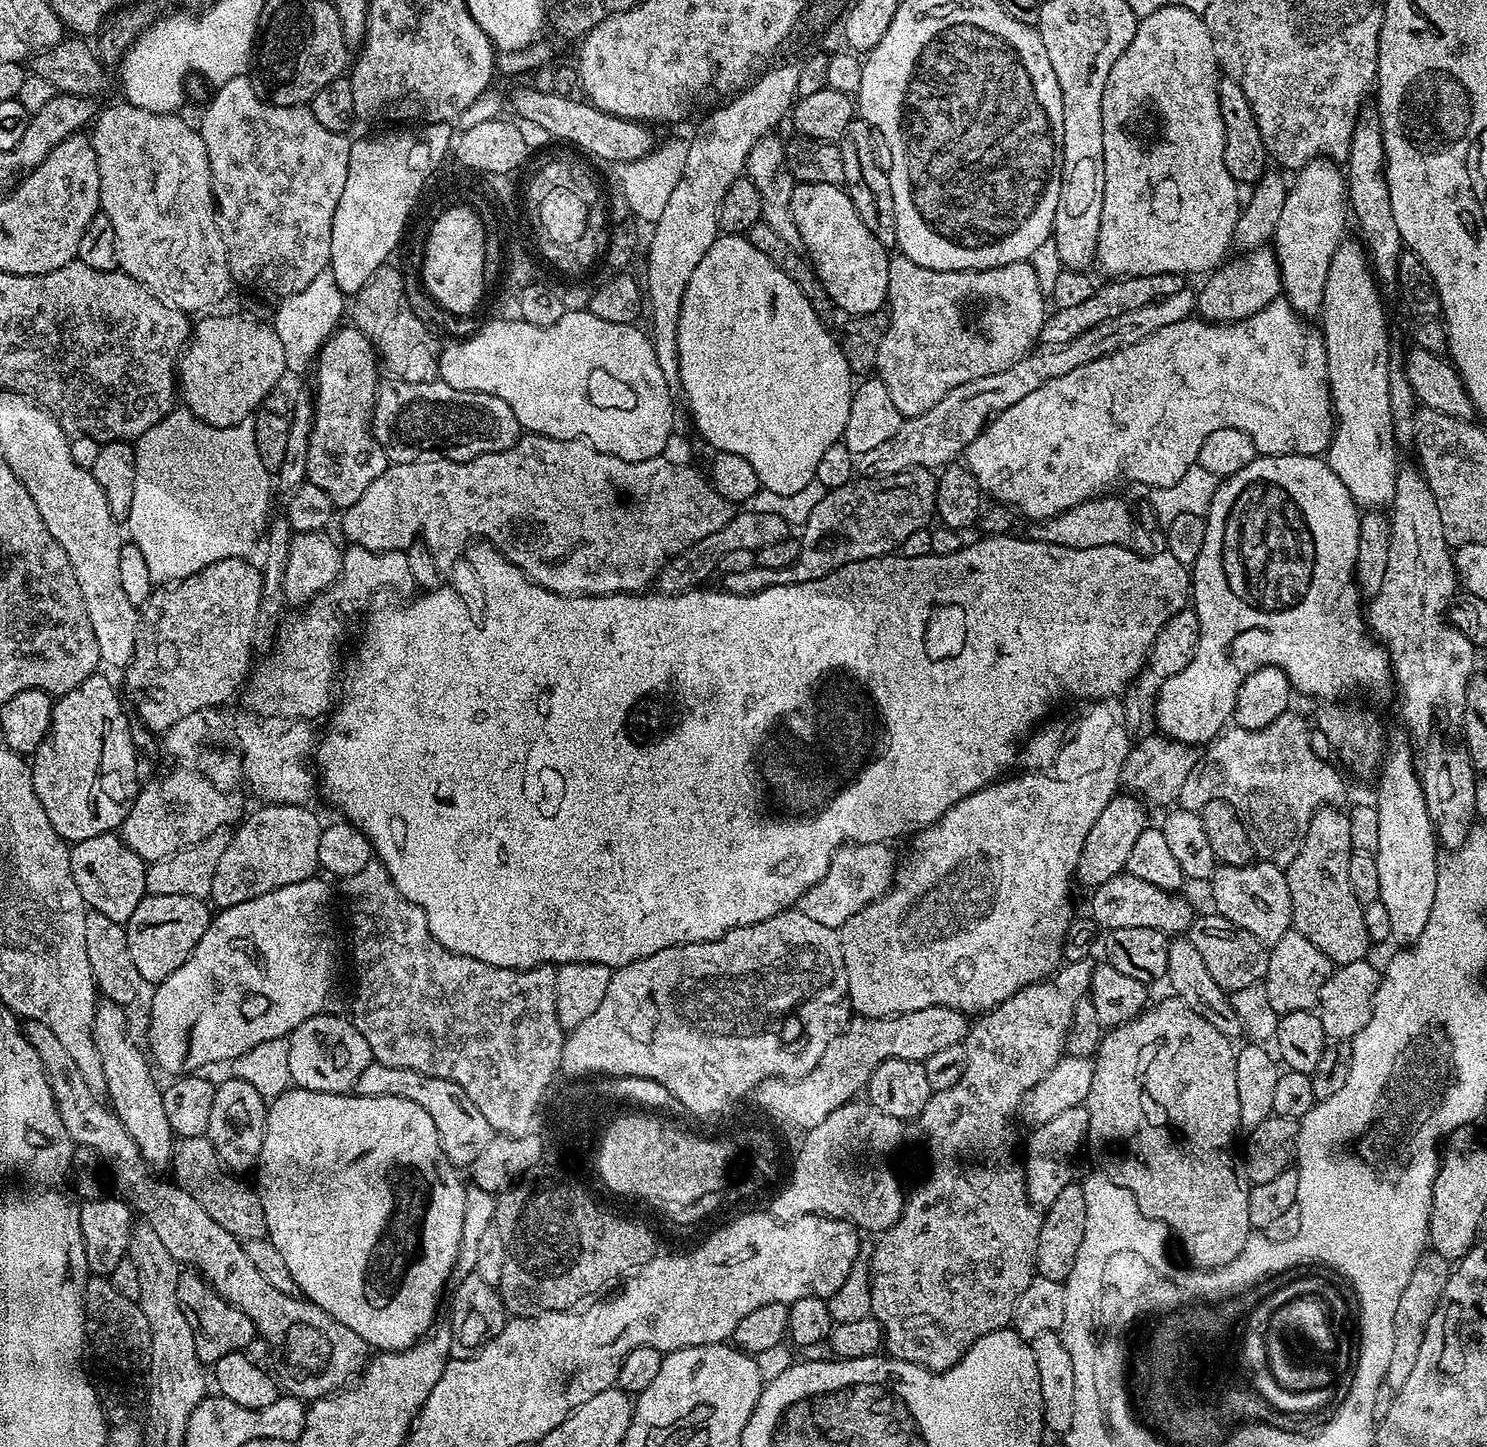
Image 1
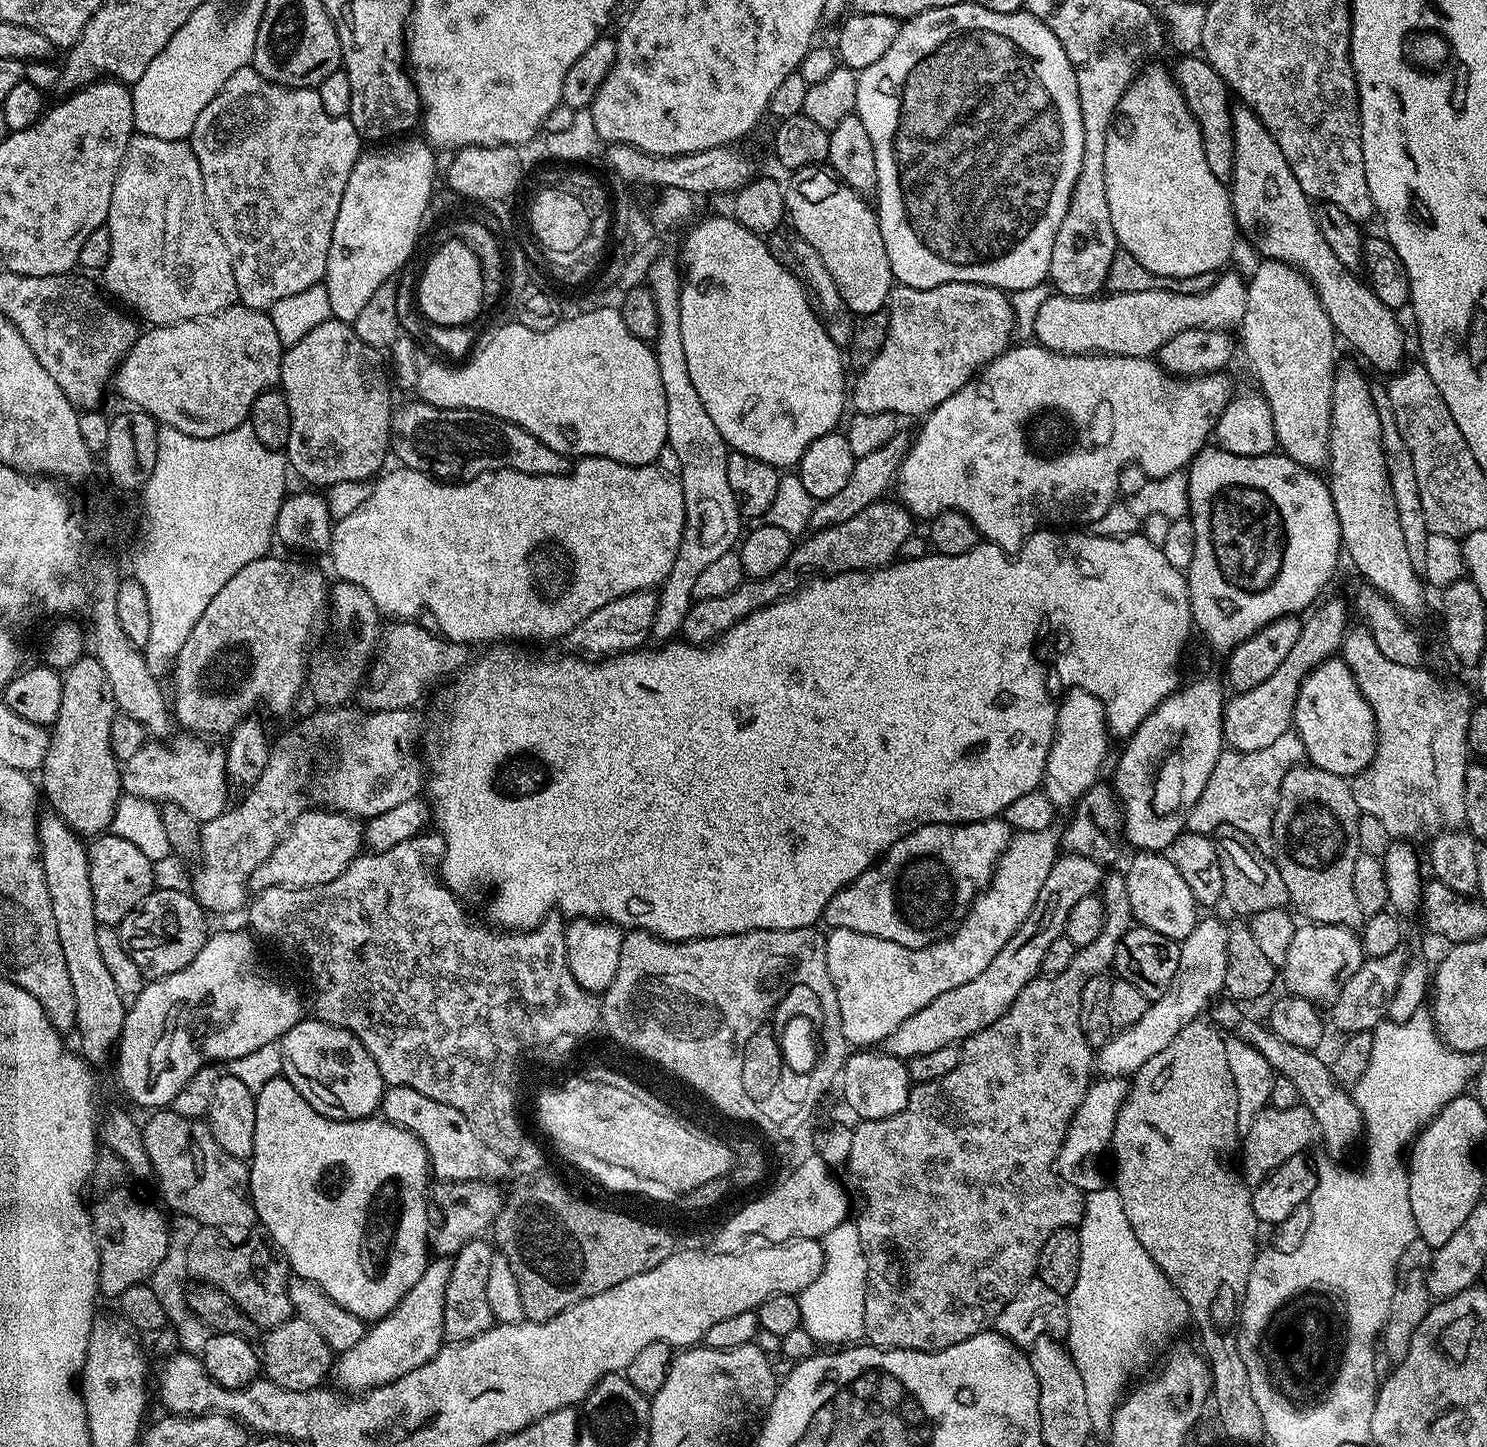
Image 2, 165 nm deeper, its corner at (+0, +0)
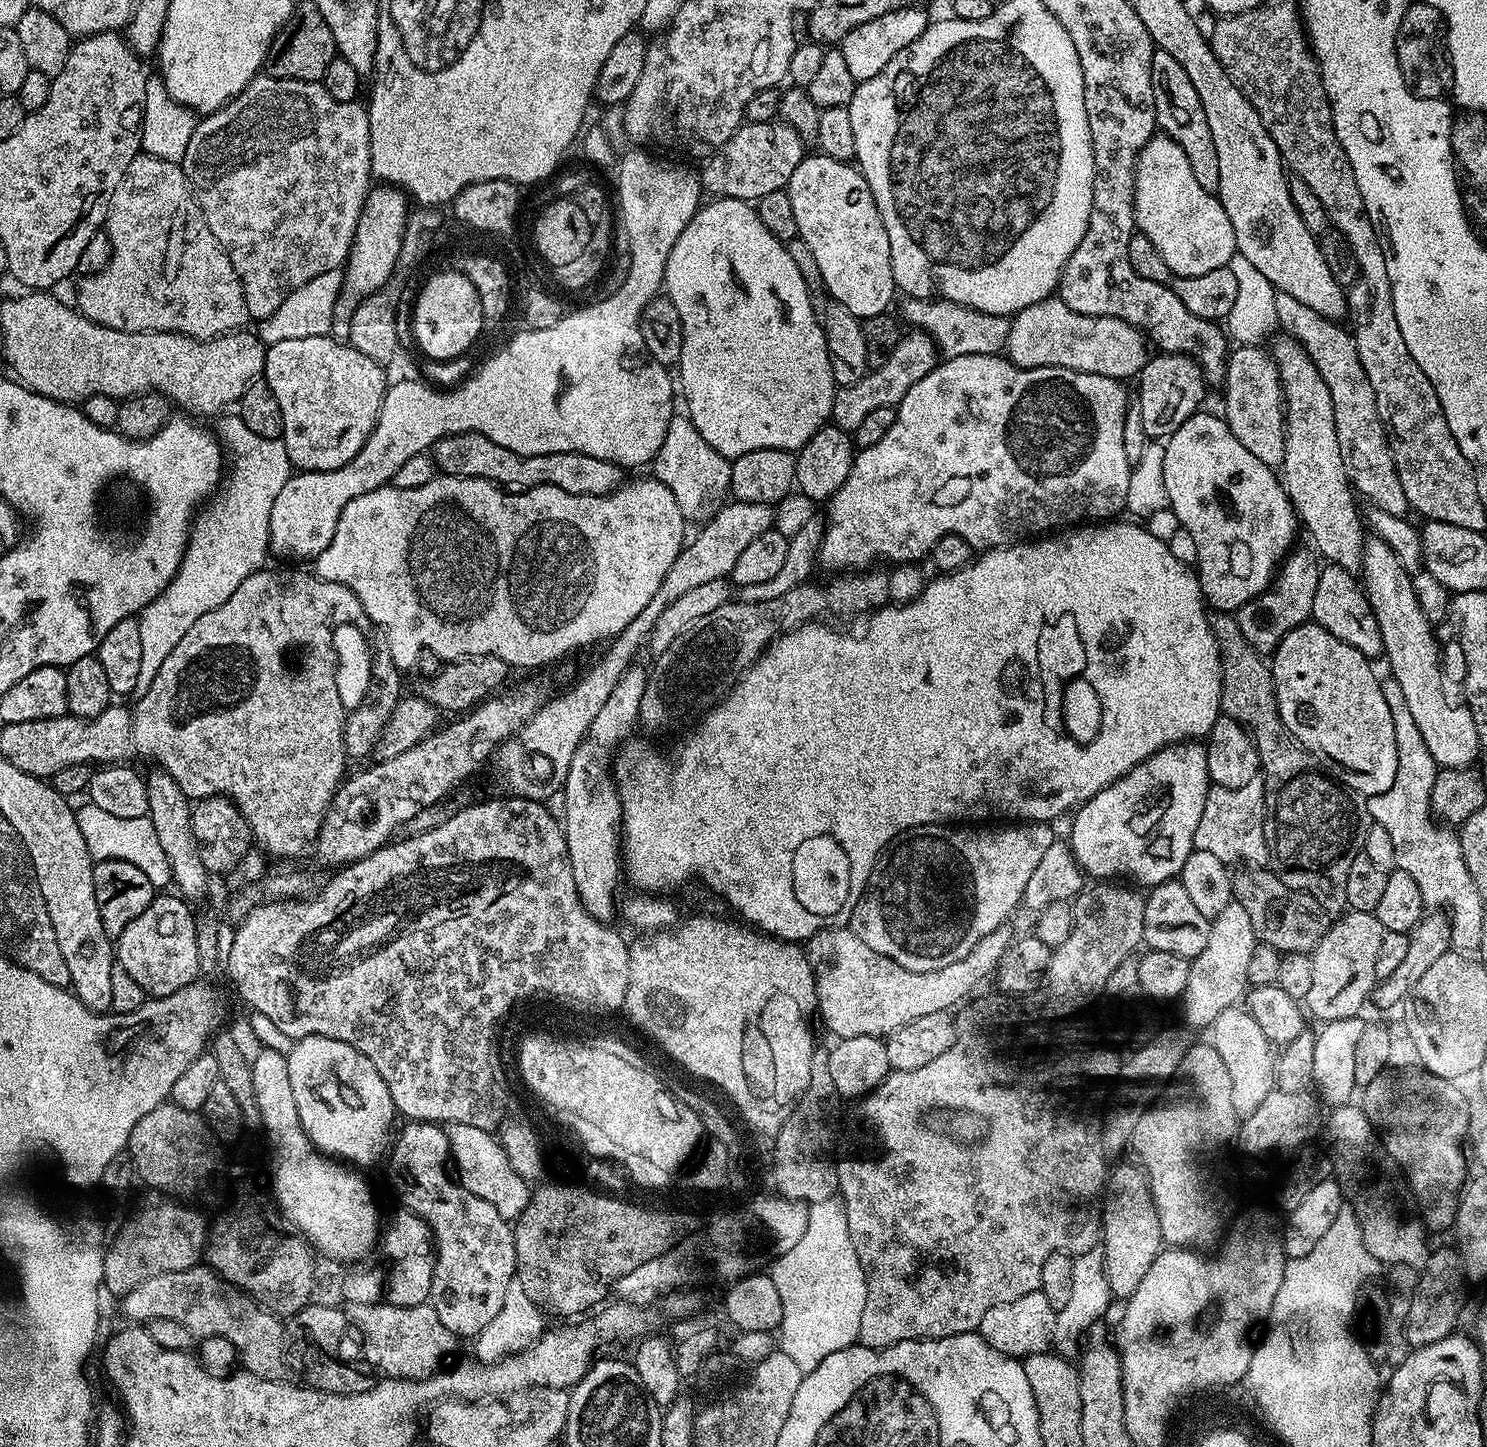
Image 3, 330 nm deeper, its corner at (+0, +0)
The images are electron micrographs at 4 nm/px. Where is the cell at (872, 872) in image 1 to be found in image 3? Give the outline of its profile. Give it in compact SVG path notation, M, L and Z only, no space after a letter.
M1012 822L1000 827L924 824L902 833L880 853L864 895L852 906L853 934L870 950L878 950L898 966L915 972L942 970L942 966L966 958L986 934L1005 927L1012 911L1021 907L1030 874L1034 874L1046 850L1057 843L1052 827L1048 822Z

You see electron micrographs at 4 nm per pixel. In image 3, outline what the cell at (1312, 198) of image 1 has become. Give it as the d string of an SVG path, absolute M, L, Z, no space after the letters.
M1287 334L1281 337L1281 340L1271 341L1270 355L1276 361L1280 384L1284 388L1286 454L1282 465L1282 483L1292 499L1292 508L1303 531L1305 528L1316 543L1315 551L1321 557L1324 555L1328 564L1356 570L1364 553L1365 525L1362 523L1362 512L1356 509L1357 497L1342 462L1338 430L1334 430L1334 402L1330 390L1326 390L1326 382L1322 382L1322 374L1302 345Z

